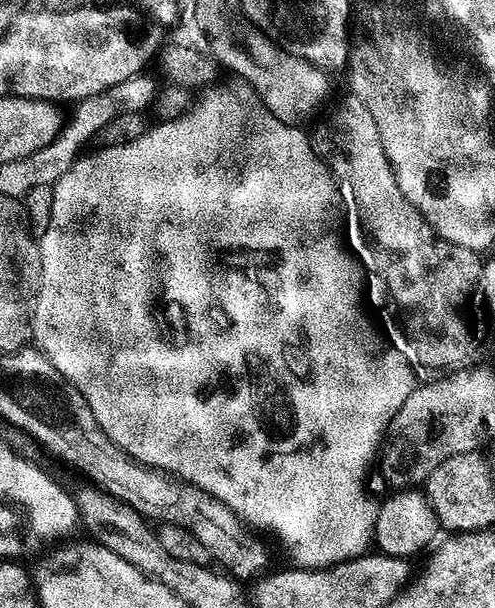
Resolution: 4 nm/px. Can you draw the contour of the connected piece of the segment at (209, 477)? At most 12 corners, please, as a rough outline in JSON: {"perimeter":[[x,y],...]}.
{"perimeter":[[252,88],[82,155],[32,343],[312,570],[414,365]]}

